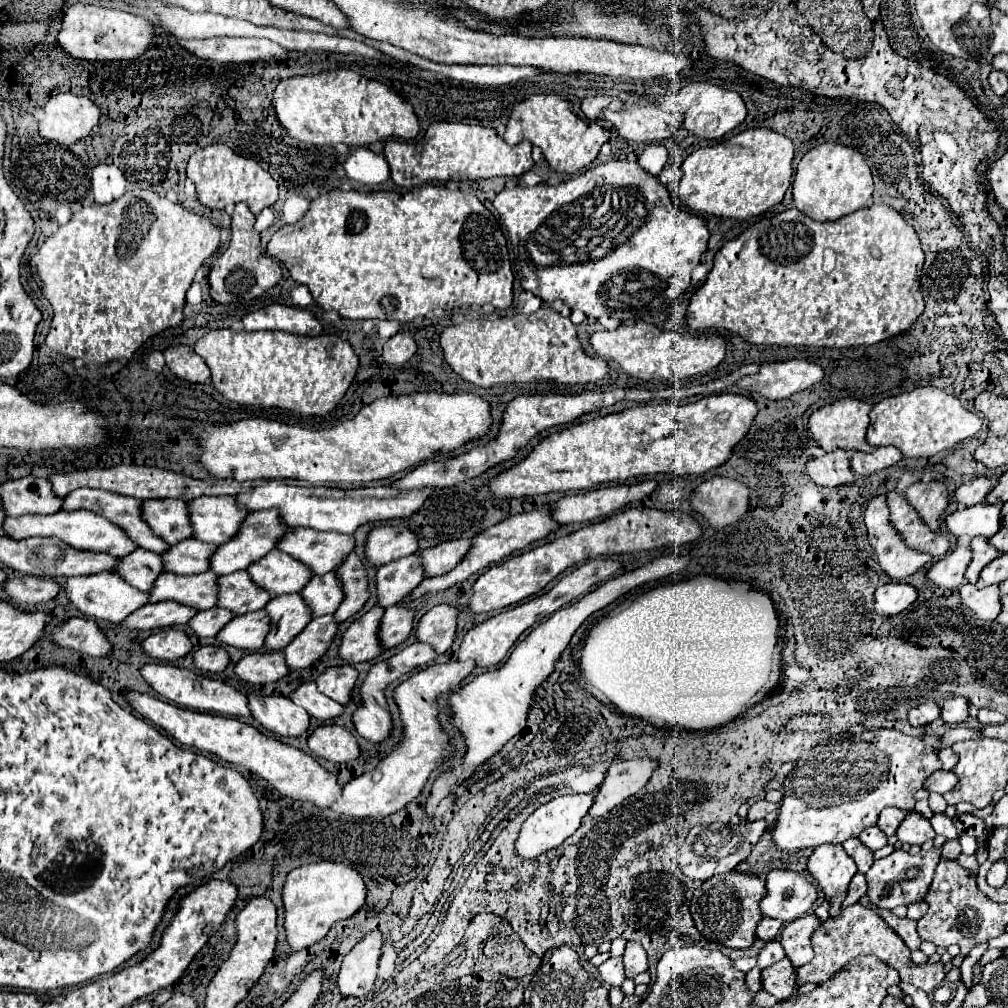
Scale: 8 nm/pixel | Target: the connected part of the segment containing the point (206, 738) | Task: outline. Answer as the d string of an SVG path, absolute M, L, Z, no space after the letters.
M127 691L125 701L133 707L133 711L137 711L141 717L147 717L149 721L153 721L155 725L165 729L179 743L197 747L199 751L205 751L205 753L213 753L227 763L241 765L241 767L249 769L251 773L261 775L283 797L311 801L317 807L329 807L341 795L337 777L333 773L325 771L311 755L303 753L301 749L295 749L291 745L285 745L273 737L263 735L253 725L247 725L247 723L243 723L239 719L231 719L231 717L181 709L167 701L155 699L151 695L143 695L139 691Z

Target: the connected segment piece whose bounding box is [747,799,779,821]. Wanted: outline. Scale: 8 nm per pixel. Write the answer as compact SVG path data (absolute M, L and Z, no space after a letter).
M759 799L759 801L755 801L755 803L751 805L751 809L749 809L749 813L747 813L747 821L755 821L757 817L765 817L765 815L773 813L777 807L779 807L777 803L769 803L769 801L765 801L765 799Z

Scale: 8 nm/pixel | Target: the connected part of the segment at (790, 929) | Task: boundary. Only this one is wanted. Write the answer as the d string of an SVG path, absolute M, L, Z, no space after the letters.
M811 911L803 915L801 919L795 919L789 923L783 933L781 933L781 945L787 953L787 959L795 965L801 967L813 959L813 949L811 949L811 935L821 927L821 919Z

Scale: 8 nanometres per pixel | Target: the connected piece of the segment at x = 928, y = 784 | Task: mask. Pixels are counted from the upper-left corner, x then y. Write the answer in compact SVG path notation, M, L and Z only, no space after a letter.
M935 771L931 777L927 777L925 779L925 783L923 783L923 789L925 791L935 791L935 793L947 793L949 789L953 789L955 787L955 783L957 783L957 777L955 777L955 773L953 771Z

